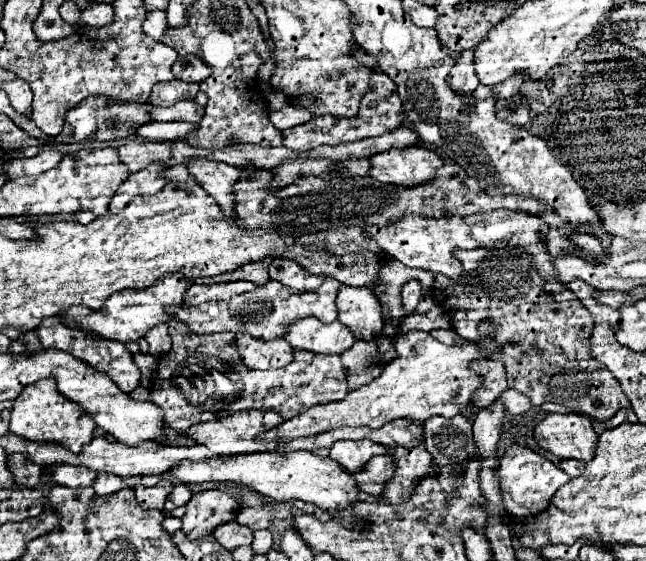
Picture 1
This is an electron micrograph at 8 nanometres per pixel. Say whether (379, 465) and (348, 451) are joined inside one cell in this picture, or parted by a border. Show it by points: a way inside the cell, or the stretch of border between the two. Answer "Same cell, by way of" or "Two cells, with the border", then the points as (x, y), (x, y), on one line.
Two cells, with the border (352, 474), (354, 472), (362, 471), (365, 468), (365, 465), (368, 463), (368, 460), (370, 460), (370, 458), (389, 453)

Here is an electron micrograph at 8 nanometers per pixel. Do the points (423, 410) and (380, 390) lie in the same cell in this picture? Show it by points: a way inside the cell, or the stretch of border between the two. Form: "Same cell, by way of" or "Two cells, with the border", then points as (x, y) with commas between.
Same cell, by way of (398, 409), (392, 396)

